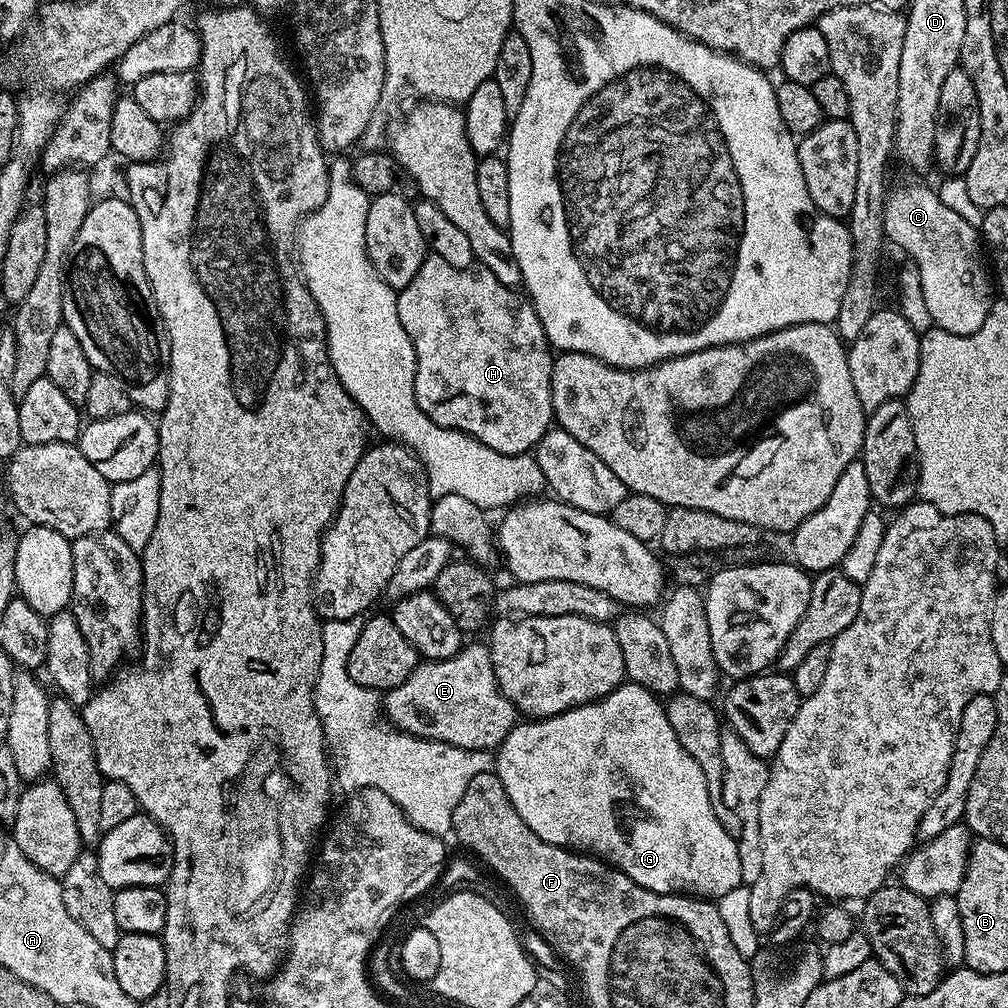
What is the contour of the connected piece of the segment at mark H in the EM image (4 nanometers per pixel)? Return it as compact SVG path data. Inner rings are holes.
M428 254L425 255L418 274L405 288L399 289L396 297L398 318L402 322L406 334L412 339L414 354L416 355L414 394L420 409L438 426L464 432L468 436L473 436L478 442L490 446L490 450L498 450L507 456L523 456L531 453L540 439L547 434L554 424L552 415L552 361L554 352L549 345L548 336L544 333L544 327L538 318L536 309L523 295L521 296L509 285L503 284L498 278L494 278L494 274L483 270L455 268L450 266L450 262L446 262L441 256Z

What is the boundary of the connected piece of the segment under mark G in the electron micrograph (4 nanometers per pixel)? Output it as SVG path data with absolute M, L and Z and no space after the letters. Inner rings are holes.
M625 682L592 704L571 708L557 716L532 718L527 722L517 723L516 727L512 729L512 733L503 740L495 753L494 771L502 782L514 810L518 810L522 822L526 822L526 826L530 826L530 830L534 830L534 834L538 834L538 838L542 838L542 842L550 842L559 848L567 848L574 852L594 856L596 859L604 861L605 864L611 864L619 872L625 872L631 880L638 882L638 886L642 886L646 890L656 892L660 896L679 894L697 898L720 898L742 884L740 879L742 866L738 862L737 837L726 834L722 822L718 822L710 802L706 778L702 774L698 762L694 762L694 758L690 758L690 754L686 754L682 742L678 742L678 738L674 734L674 726L670 726L670 718L661 697L655 696L654 693L642 686Z

